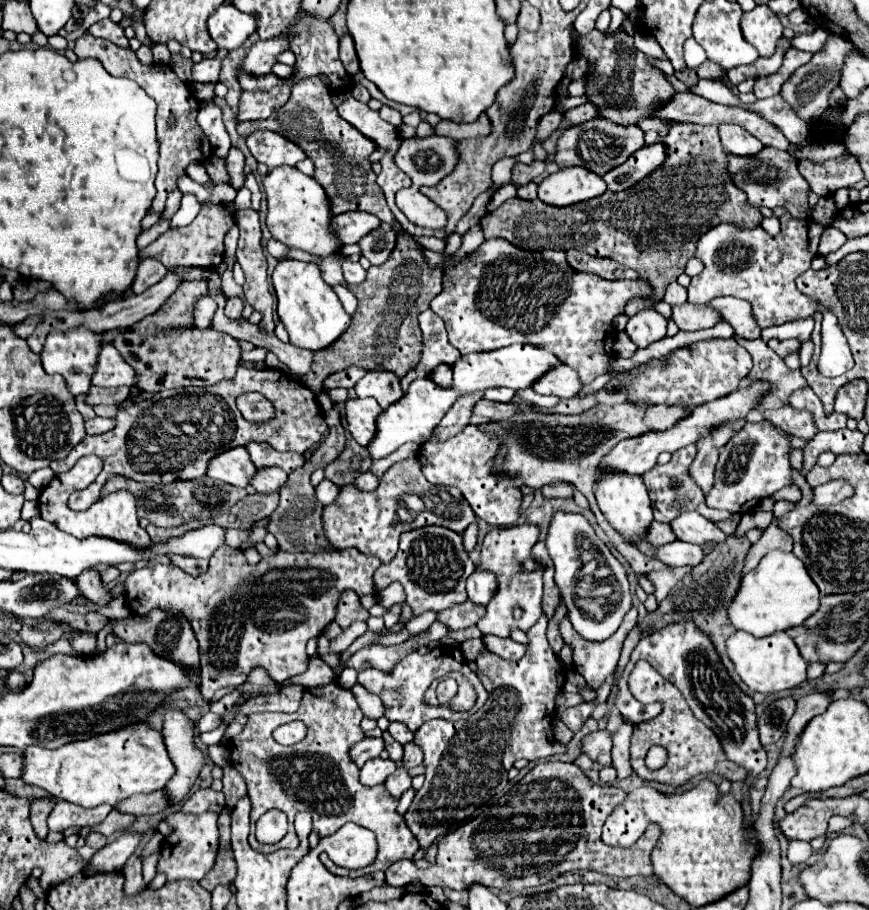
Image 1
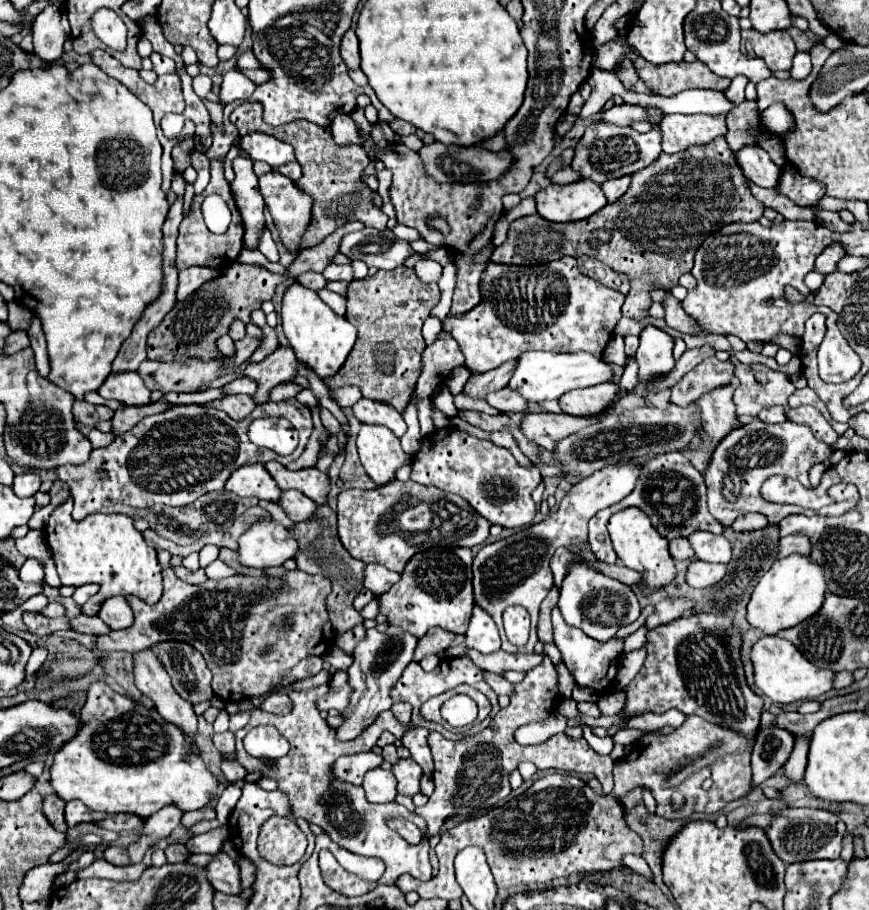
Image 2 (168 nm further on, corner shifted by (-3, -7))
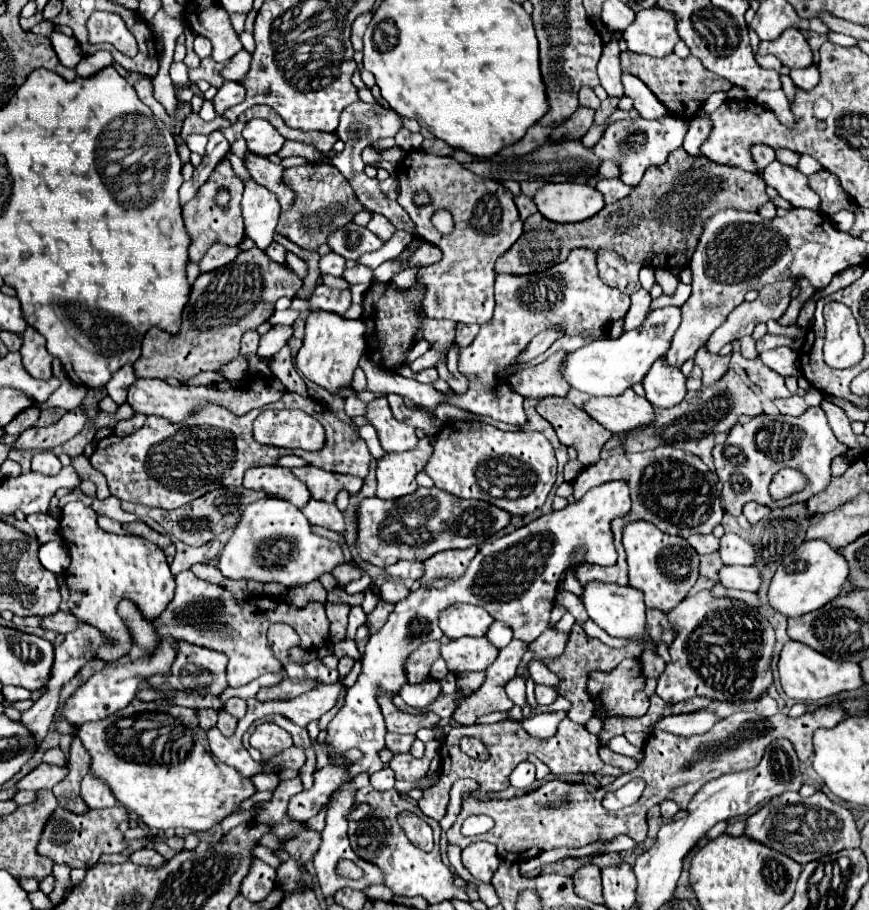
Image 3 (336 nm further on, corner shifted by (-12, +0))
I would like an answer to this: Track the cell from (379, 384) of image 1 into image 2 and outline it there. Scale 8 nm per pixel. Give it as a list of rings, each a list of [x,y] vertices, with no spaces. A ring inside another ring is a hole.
[[[361,399],[357,401],[357,405],[353,407],[353,415],[357,417],[359,423],[367,423],[367,425],[381,425],[393,431],[395,437],[403,437],[403,433],[407,431],[407,425],[403,421],[403,417],[393,409],[387,407],[385,403],[377,403],[371,399]]]

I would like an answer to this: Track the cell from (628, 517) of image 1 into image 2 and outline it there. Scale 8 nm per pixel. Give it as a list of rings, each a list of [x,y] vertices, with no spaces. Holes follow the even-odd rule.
[[[629,507],[629,509],[615,513],[609,519],[607,529],[609,529],[609,537],[613,541],[613,549],[615,549],[617,557],[623,561],[623,565],[641,573],[641,581],[637,583],[637,587],[641,589],[643,595],[649,597],[651,593],[655,593],[675,581],[677,569],[675,569],[673,557],[669,553],[669,541],[653,529],[651,521],[647,519],[647,515],[643,515],[641,509]]]

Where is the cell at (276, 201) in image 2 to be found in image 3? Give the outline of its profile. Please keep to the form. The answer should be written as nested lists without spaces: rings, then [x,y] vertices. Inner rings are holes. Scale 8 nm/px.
[[[248,154],[248,158],[246,158],[246,168],[248,168],[250,176],[252,176],[258,184],[266,186],[270,192],[276,194],[282,212],[286,212],[286,210],[292,208],[292,204],[294,204],[294,190],[288,188],[288,184],[282,180],[284,168],[282,168],[280,164],[272,164],[268,158]]]

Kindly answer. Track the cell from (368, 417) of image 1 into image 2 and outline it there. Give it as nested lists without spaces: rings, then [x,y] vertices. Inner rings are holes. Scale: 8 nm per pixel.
[[[361,425],[357,449],[365,473],[377,487],[395,481],[397,469],[411,463],[409,455],[405,455],[399,445],[399,439],[387,427]]]

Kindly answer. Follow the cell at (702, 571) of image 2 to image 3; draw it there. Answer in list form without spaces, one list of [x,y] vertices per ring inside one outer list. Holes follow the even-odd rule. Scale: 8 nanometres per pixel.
[[[722,566],[718,578],[726,588],[740,588],[746,592],[756,592],[760,586],[760,574],[752,566]]]

